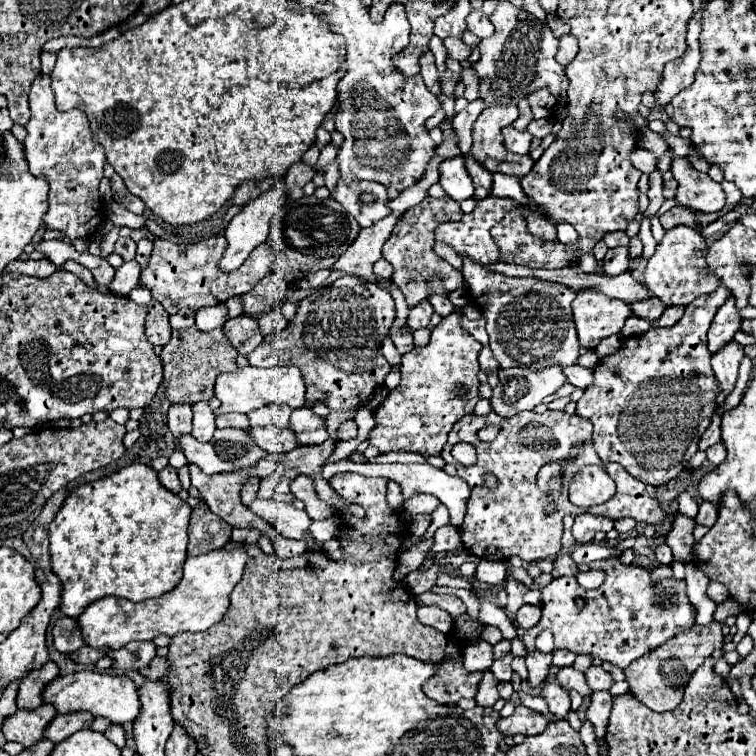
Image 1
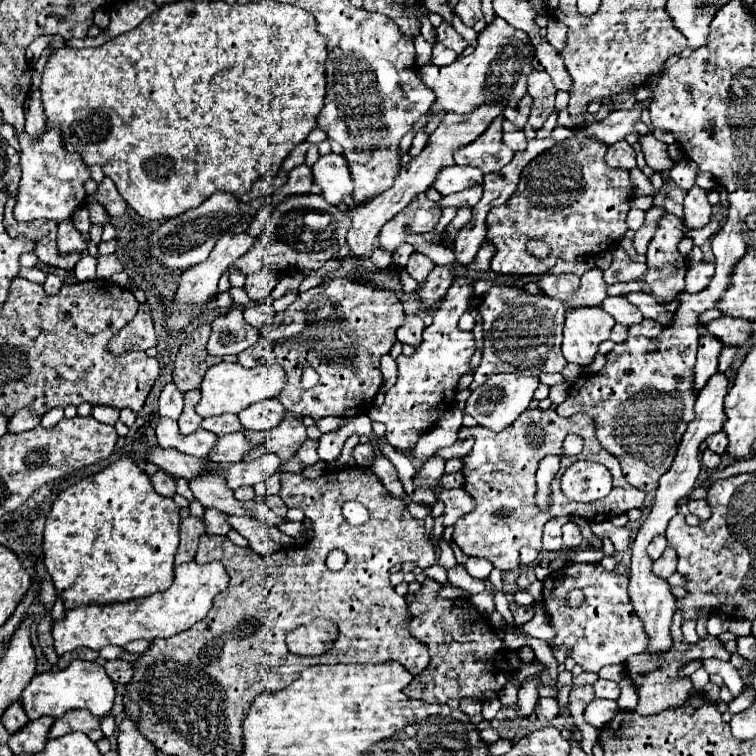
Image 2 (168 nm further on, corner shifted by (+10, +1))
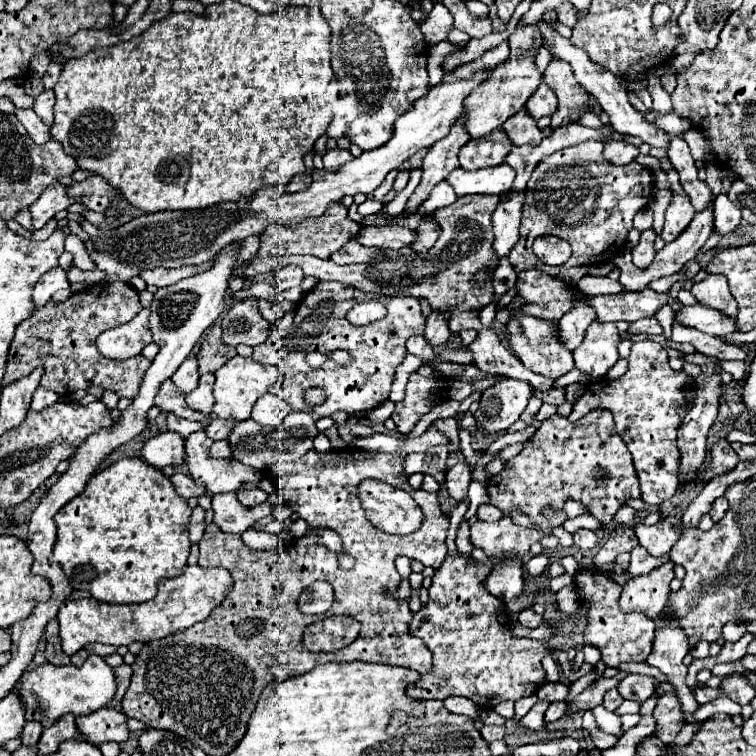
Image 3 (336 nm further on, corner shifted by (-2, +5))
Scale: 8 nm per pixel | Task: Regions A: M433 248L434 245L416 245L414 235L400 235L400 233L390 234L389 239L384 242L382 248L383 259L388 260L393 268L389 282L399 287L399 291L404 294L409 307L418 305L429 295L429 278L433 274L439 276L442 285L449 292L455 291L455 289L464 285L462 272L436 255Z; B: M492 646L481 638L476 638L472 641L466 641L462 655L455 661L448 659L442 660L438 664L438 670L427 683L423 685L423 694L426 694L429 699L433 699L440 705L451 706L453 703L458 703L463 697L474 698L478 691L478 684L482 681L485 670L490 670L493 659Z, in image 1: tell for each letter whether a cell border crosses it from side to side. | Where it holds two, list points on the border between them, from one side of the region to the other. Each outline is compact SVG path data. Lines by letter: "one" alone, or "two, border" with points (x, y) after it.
A: one
B: two, border (462, 655), (462, 663), (467, 670), (481, 670), (484, 672)

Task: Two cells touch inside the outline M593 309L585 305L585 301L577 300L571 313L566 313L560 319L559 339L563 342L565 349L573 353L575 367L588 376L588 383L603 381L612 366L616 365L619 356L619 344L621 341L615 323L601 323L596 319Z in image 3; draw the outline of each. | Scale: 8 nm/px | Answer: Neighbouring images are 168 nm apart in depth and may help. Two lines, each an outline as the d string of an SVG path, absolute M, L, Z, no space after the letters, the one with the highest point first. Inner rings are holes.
M575 301L574 309L571 313L566 313L557 326L560 342L563 342L565 349L574 353L582 345L587 334L587 328L592 325L595 318L593 309L585 305L585 301Z
M594 319L587 328L582 345L573 353L575 367L588 376L588 383L603 381L619 356L620 334L612 322L601 323Z

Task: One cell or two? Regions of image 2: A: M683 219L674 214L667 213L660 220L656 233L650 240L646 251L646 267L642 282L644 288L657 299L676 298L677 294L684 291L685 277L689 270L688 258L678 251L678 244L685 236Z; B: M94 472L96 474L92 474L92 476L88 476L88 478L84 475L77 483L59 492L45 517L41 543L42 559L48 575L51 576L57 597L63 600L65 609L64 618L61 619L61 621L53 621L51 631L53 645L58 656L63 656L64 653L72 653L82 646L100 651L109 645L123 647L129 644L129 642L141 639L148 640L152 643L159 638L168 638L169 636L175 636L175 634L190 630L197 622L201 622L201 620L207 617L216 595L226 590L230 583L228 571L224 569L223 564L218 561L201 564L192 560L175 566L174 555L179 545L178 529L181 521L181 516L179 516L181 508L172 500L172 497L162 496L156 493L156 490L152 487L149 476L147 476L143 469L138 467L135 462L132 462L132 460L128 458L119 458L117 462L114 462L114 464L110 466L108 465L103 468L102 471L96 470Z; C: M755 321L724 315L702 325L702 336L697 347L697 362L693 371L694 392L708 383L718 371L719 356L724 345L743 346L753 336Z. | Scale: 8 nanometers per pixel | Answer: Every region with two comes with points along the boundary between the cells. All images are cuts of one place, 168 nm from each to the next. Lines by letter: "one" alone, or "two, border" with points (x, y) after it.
A: one
B: two, border (175, 566), (170, 585), (161, 591), (123, 602), (85, 603), (65, 611)
C: two, border (706, 325), (706, 329), (724, 344)

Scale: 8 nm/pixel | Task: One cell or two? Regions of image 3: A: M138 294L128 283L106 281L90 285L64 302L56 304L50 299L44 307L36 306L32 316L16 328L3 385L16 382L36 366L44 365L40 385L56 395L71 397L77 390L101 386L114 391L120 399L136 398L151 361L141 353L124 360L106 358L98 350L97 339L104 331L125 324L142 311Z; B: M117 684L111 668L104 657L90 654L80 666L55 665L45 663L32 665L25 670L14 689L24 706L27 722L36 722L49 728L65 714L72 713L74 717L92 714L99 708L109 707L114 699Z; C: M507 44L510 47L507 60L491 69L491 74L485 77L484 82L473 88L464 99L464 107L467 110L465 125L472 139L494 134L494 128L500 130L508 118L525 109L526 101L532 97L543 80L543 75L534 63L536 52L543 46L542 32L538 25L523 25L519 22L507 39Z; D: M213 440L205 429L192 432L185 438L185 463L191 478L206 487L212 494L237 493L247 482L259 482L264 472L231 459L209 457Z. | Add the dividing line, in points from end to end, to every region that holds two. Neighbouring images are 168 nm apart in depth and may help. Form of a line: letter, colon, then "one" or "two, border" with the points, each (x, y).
A: one
B: one
C: one
D: one

